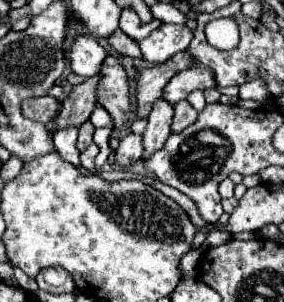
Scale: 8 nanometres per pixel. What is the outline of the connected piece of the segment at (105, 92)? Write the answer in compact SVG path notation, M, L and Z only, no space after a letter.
M106 55L98 75L102 77L102 81L98 83L98 91L96 91L98 103L110 113L116 127L124 127L128 113L132 111L132 105L128 99L126 71L116 57Z

